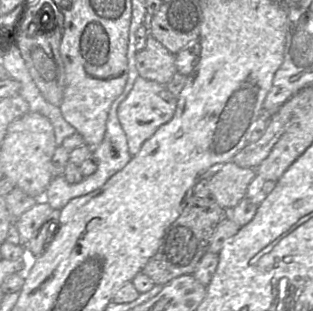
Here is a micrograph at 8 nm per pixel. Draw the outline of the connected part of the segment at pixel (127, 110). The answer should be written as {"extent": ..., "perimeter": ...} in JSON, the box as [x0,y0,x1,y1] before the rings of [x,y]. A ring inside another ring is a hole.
{"extent":[117,76,177,156],"perimeter":[[[138,76],[127,97],[119,104],[117,116],[127,139],[131,156],[137,154],[142,144],[156,130],[172,119],[177,106],[177,97],[165,85]]]}

